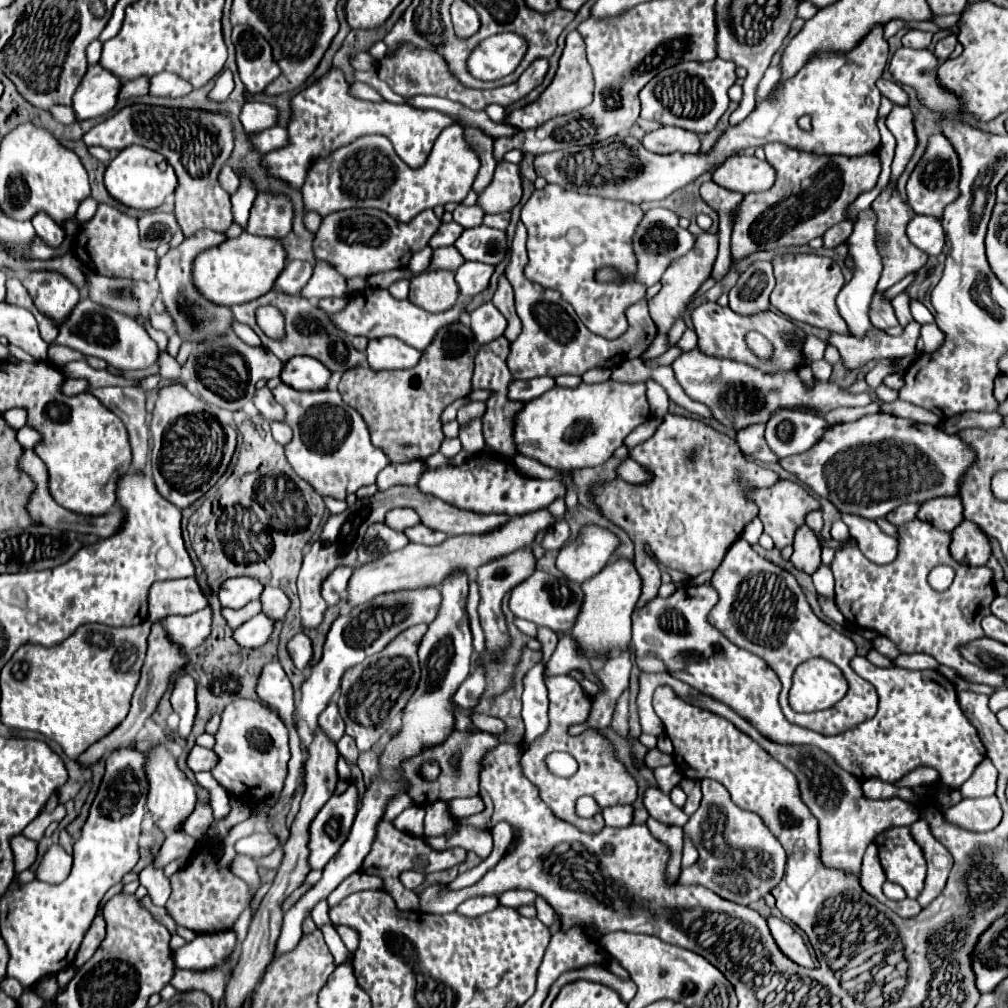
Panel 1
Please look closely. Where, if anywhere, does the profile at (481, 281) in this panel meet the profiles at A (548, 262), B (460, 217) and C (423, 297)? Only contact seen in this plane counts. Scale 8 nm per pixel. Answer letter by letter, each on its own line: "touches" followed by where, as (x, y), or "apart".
A: apart
B: apart
C: touches (457, 285)

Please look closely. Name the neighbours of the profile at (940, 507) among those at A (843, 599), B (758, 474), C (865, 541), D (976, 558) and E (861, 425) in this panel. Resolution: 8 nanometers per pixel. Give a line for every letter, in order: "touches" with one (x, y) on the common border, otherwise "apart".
A: touches (932, 525)
B: apart
C: apart
D: touches (958, 524)
E: touches (940, 496)

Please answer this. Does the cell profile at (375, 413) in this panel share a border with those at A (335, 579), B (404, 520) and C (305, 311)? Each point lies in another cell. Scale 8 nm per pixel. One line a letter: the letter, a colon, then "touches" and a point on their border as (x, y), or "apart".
A: apart
B: apart
C: touches (355, 367)

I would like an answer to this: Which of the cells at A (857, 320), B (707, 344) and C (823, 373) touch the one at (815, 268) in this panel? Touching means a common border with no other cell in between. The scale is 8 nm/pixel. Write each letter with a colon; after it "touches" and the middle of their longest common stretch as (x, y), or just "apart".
A: touches (839, 311)
B: touches (783, 315)
C: apart

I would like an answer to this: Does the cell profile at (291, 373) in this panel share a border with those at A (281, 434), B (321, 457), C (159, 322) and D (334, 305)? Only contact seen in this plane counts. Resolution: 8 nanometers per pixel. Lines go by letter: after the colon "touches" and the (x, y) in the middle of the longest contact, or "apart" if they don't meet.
A: apart
B: touches (301, 390)
C: apart
D: apart

